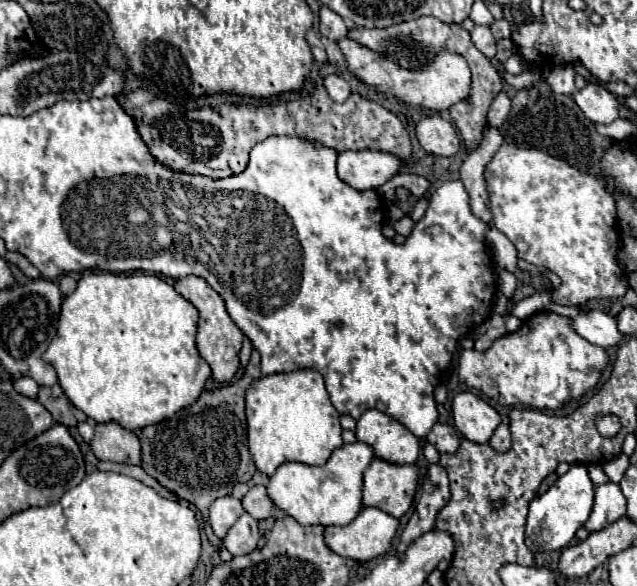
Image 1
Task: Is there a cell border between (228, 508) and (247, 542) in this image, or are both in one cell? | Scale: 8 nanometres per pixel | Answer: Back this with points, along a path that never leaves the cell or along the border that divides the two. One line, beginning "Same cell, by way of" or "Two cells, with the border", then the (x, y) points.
Two cells, with the border (221, 541), (226, 537), (227, 531), (235, 524), (235, 521), (237, 521), (237, 519), (239, 519), (239, 517), (244, 512)

